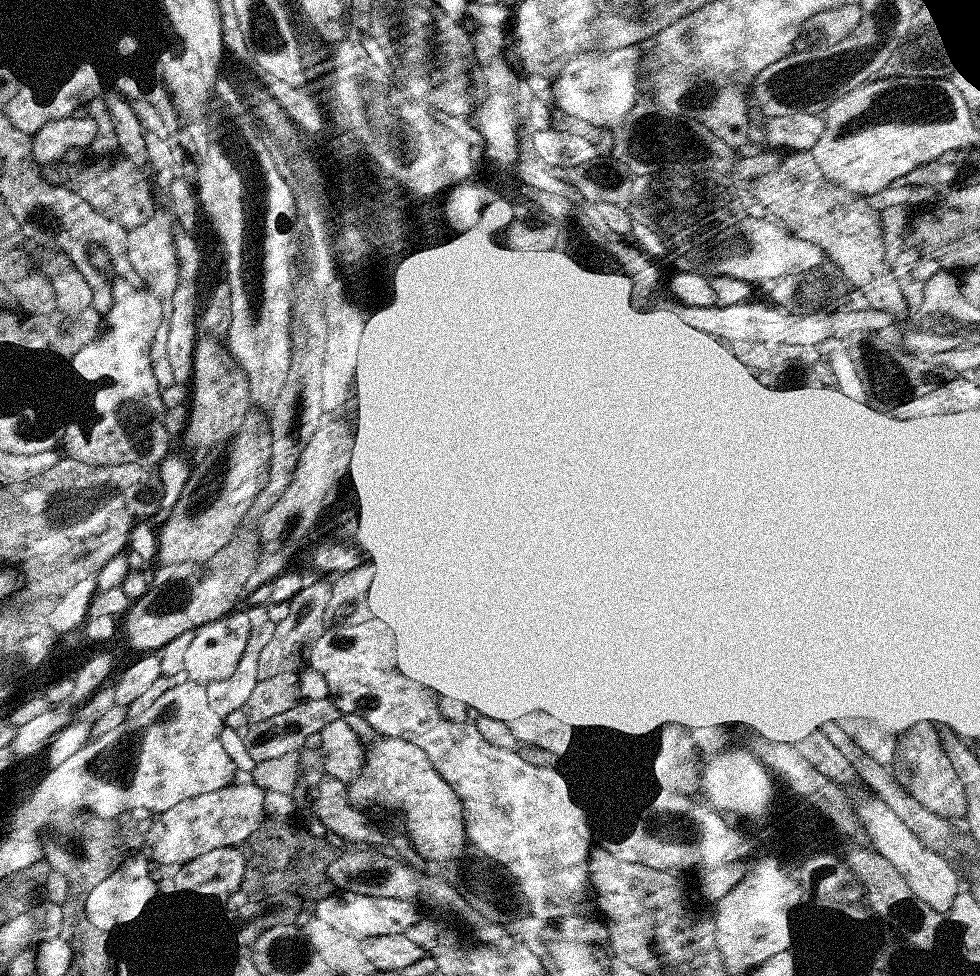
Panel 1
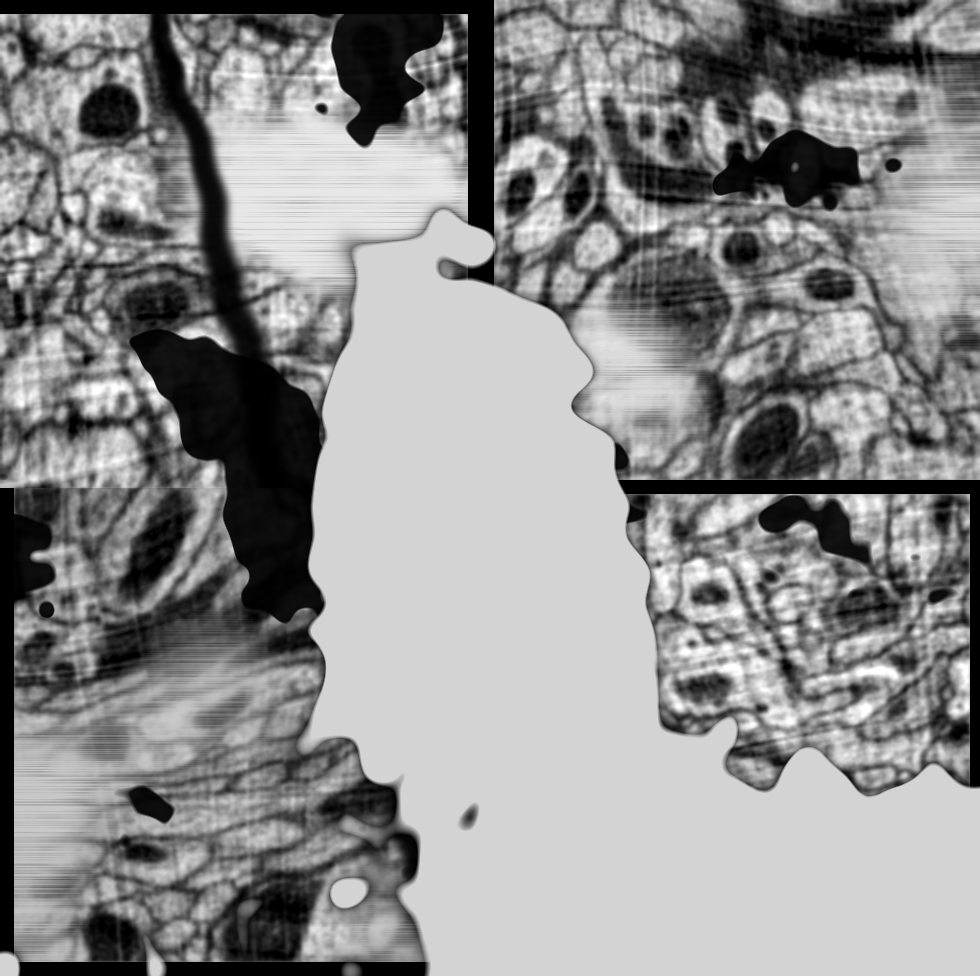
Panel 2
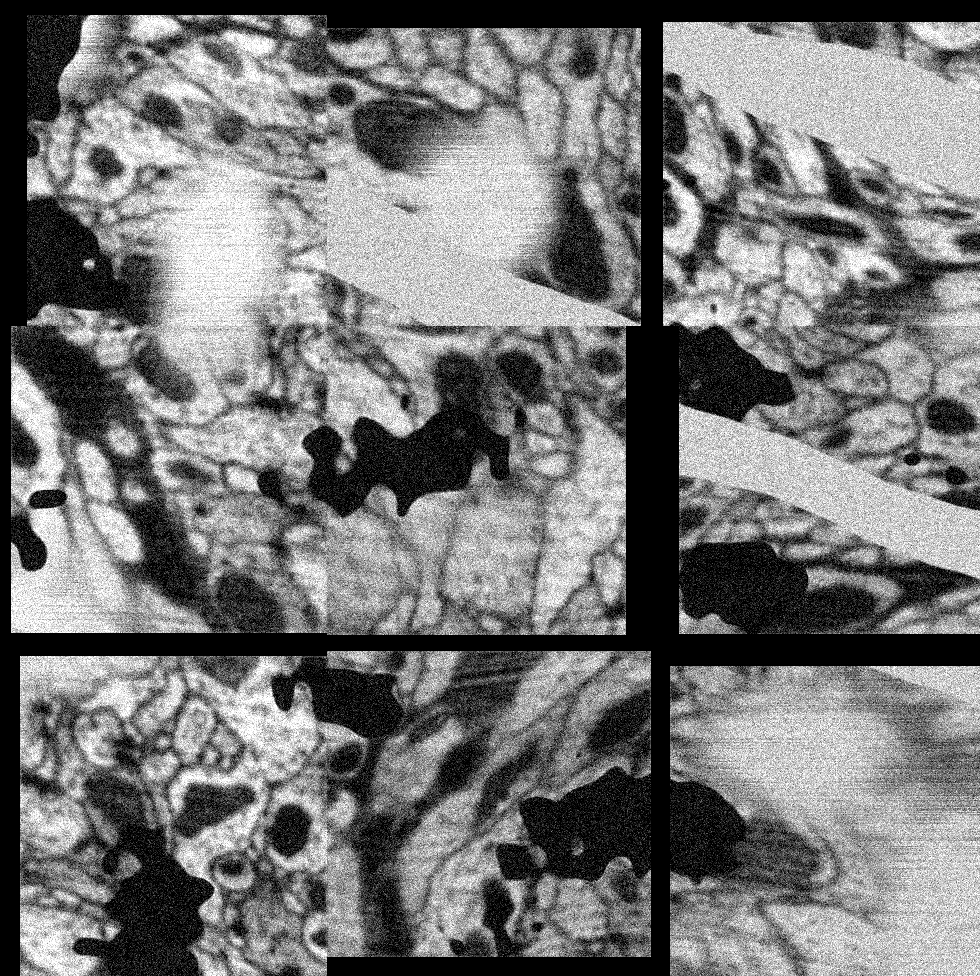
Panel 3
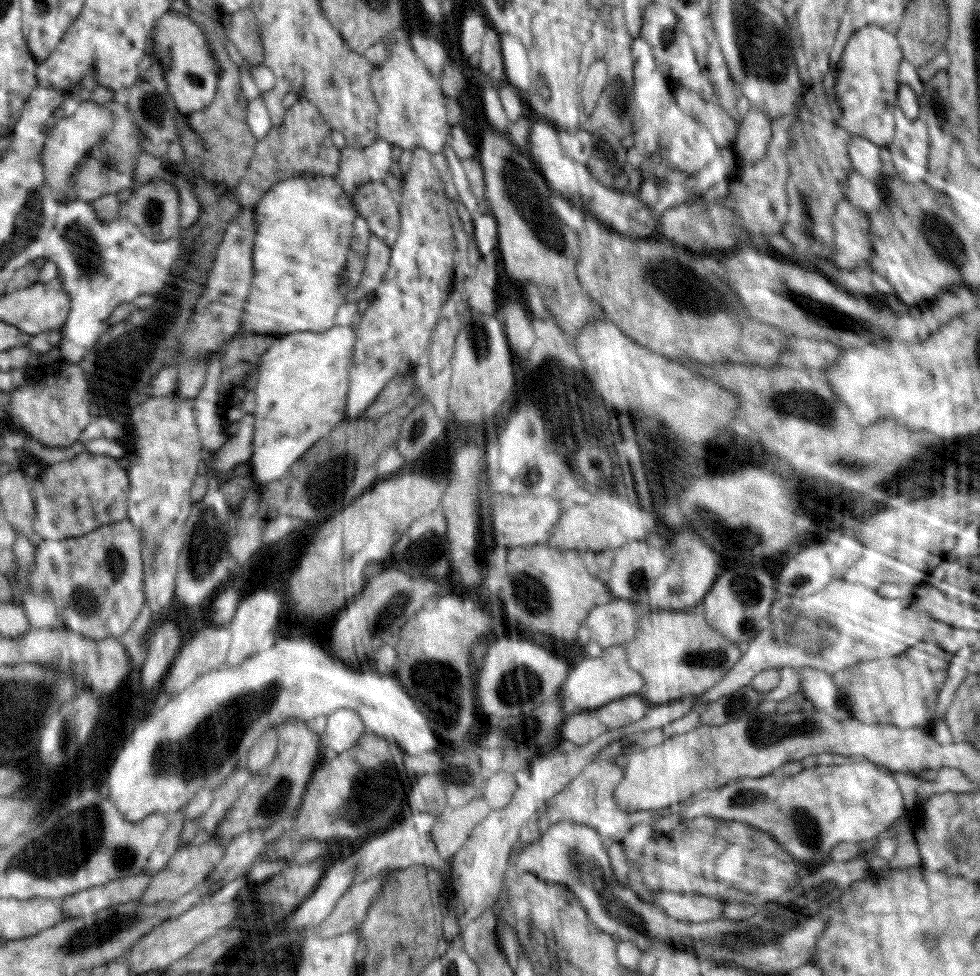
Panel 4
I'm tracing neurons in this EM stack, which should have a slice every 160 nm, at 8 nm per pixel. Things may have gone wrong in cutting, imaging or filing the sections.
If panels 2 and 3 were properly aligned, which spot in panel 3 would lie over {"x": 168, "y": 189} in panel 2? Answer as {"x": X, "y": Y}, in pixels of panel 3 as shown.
{"x": 223, "y": 854}

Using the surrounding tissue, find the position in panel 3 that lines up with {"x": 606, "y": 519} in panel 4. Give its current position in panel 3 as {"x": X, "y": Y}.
{"x": 802, "y": 316}

